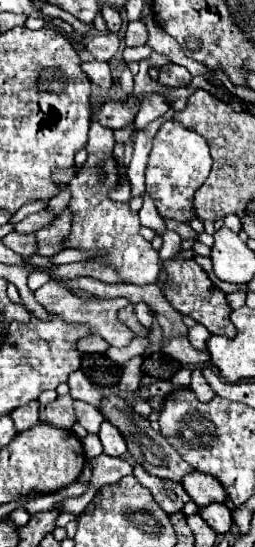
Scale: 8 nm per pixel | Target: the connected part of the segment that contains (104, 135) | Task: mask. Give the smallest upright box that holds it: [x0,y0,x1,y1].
[65,120,161,284]

